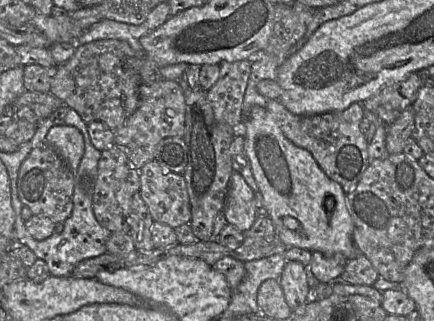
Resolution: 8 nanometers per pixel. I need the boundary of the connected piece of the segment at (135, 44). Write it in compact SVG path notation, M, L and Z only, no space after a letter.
M102 20L84 31L75 41L76 48L97 40L126 41L137 52L142 52L140 38L152 32L144 23L132 25L115 20Z

